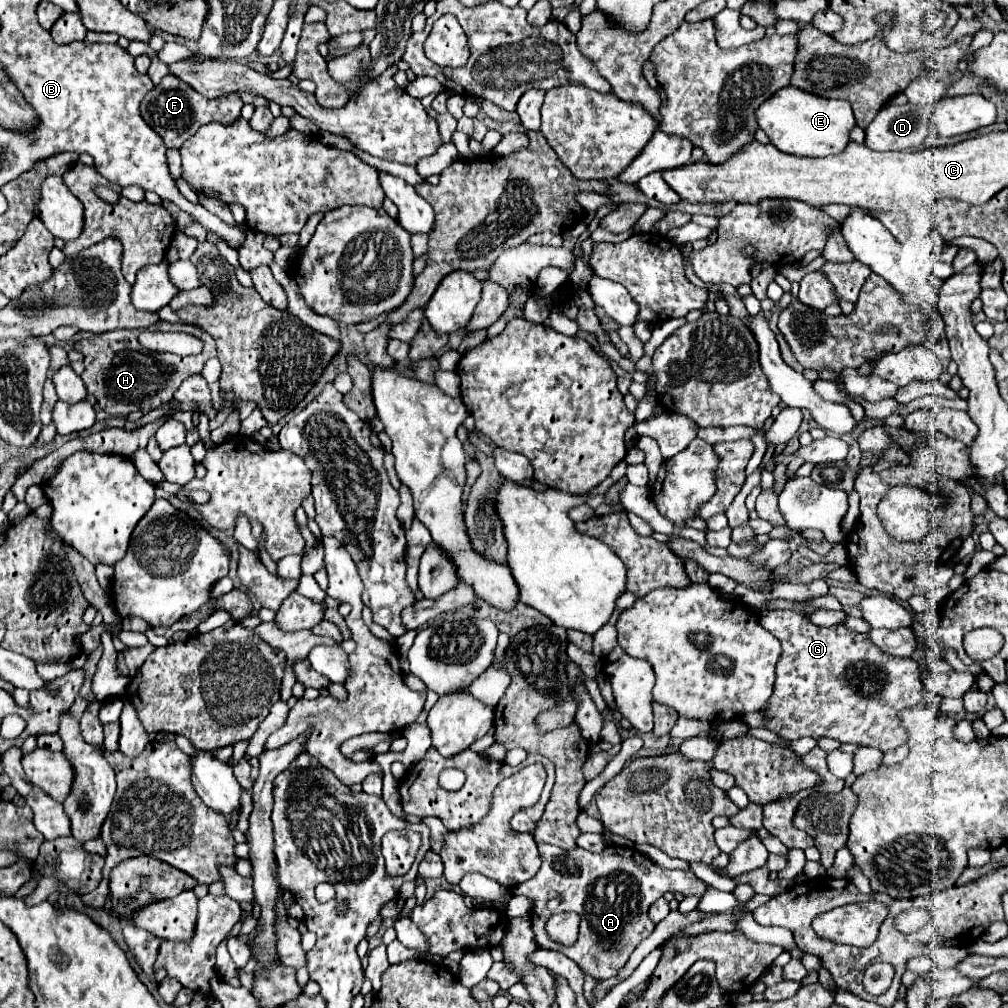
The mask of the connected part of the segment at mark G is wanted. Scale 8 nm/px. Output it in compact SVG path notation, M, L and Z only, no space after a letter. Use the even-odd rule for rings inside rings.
M768 611L760 613L758 621L782 643L782 655L776 665L776 683L770 701L766 703L764 727L776 735L796 741L800 737L830 737L840 743L858 743L892 751L906 743L906 729L898 721L898 713L904 707L916 707L922 701L922 679L914 659L894 657L880 651L870 635L856 633L846 625L818 627L806 615L796 611Z

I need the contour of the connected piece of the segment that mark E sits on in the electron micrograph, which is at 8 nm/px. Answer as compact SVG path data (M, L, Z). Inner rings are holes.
M790 85L760 105L758 125L770 137L770 143L782 153L798 157L828 157L846 149L850 143L850 131L856 127L856 121L848 101L824 99Z

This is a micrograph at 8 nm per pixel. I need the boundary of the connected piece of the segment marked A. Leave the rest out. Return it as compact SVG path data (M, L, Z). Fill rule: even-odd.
M542 841L536 845L542 855L540 871L530 881L512 889L514 895L526 895L532 901L534 943L540 949L562 951L596 981L616 977L618 971L628 963L628 957L636 945L654 931L656 925L648 919L652 901L660 899L667 892L702 899L708 889L708 885L692 871L664 869L632 847L614 845L606 847L602 853L590 853L582 847L566 851ZM560 911L576 911L582 919L580 937L572 947L556 945L544 931L546 919Z

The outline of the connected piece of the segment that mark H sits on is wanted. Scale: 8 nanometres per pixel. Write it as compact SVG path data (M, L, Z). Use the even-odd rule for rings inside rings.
M182 325L184 333L190 333L198 337L204 347L198 355L192 357L142 357L142 345L138 343L138 331L128 329L114 329L108 333L92 335L88 339L82 339L74 345L76 351L84 353L84 373L82 381L86 383L90 395L96 397L102 411L108 415L128 415L134 411L148 413L152 409L158 409L160 405L168 403L172 395L176 393L178 385L186 377L198 375L204 367L204 363L212 357L216 357L216 345L214 339L206 337L206 331L194 327L194 325Z

